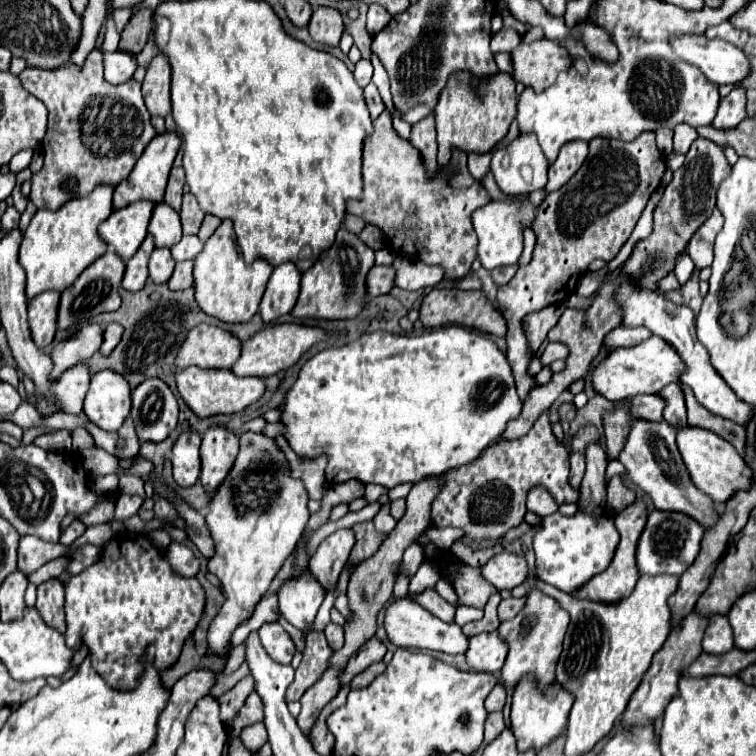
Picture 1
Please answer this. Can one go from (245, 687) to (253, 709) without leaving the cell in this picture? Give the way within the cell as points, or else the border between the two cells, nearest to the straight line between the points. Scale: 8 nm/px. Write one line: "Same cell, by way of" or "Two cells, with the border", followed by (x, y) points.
Two cells, with the border (227, 724), (238, 716), (246, 699), (255, 692)

